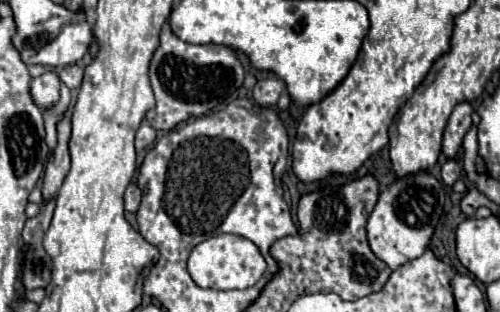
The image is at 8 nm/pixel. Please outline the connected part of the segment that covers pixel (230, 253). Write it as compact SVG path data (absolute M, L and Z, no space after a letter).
M218 234L212 236L198 246L194 246L190 260L188 260L188 272L192 280L202 288L214 288L214 290L234 290L234 288L248 288L254 286L266 270L266 262L262 254L254 254L254 244L242 236L234 234Z

